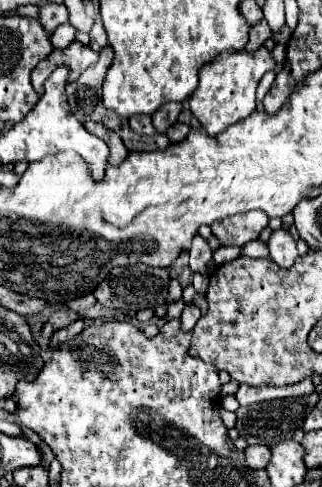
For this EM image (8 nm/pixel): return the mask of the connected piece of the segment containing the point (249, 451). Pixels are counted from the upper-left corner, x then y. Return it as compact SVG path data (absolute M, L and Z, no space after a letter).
M248 446L244 450L244 458L246 458L246 464L250 468L266 468L266 464L270 460L270 448L264 448L264 446Z

